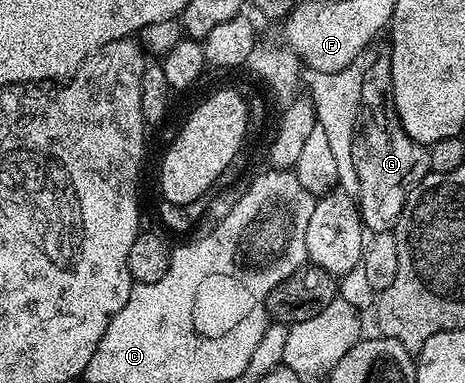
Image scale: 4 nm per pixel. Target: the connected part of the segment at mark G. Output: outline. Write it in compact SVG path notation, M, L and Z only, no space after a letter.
M391 58L376 59L363 68L358 134L353 145L358 173L360 220L369 232L392 231L408 194L430 174L430 157L425 144L414 141L402 129L392 100Z

